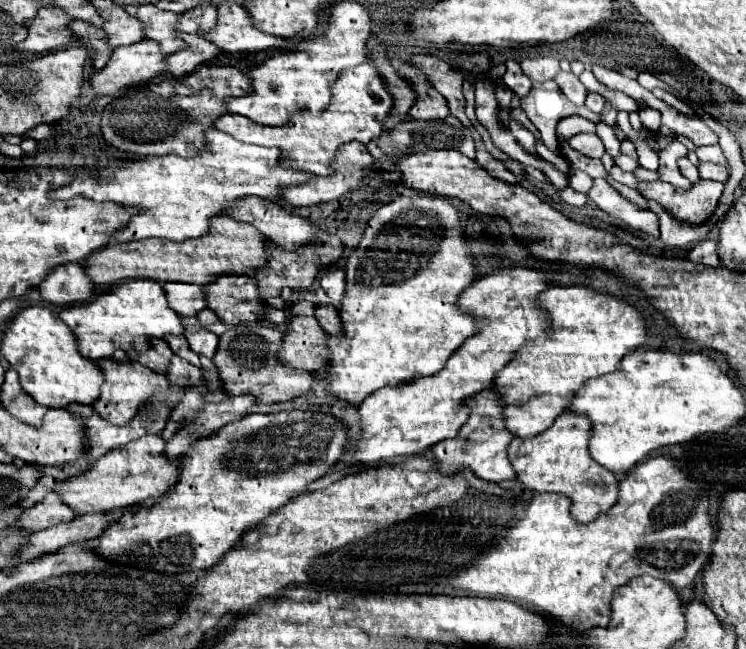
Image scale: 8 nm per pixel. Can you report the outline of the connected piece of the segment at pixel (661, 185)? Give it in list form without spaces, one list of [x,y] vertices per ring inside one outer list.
[[[617,165],[612,167],[611,175],[615,181],[628,185],[628,187],[634,187],[634,189],[638,189],[644,197],[658,201],[658,203],[660,203],[664,209],[668,209],[676,219],[686,221],[686,223],[690,223],[690,225],[698,225],[698,223],[706,221],[706,219],[712,215],[712,211],[716,209],[718,199],[720,199],[720,195],[722,195],[722,189],[724,189],[722,183],[718,183],[718,181],[706,181],[706,179],[696,181],[688,191],[686,191],[686,189],[676,189],[676,187],[672,187],[670,183],[664,183],[664,181],[642,181],[642,179],[638,179],[634,173],[625,172]]]

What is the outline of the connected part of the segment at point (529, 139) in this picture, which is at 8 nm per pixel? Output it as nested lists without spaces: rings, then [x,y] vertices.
[[[509,115],[509,128],[516,140],[531,153],[537,153],[535,149],[535,137],[527,129],[519,125],[511,115]]]

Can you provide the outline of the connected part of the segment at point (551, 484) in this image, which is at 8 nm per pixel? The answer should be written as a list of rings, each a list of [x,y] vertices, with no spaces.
[[[564,411],[544,433],[526,439],[516,437],[508,447],[510,461],[520,481],[538,493],[550,491],[568,495],[572,499],[572,515],[580,523],[598,519],[606,513],[606,509],[614,507],[614,501],[618,501],[620,477],[590,457],[590,429],[592,423],[588,417],[578,417],[576,413]]]

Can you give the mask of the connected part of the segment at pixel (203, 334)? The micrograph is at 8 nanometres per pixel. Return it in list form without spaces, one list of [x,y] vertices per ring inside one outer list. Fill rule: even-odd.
[[[188,325],[184,337],[188,339],[188,343],[190,343],[190,347],[192,347],[194,353],[204,355],[204,357],[208,357],[208,359],[214,357],[214,351],[218,349],[218,337],[216,337],[212,331],[206,331],[206,329],[202,329],[202,327]]]

